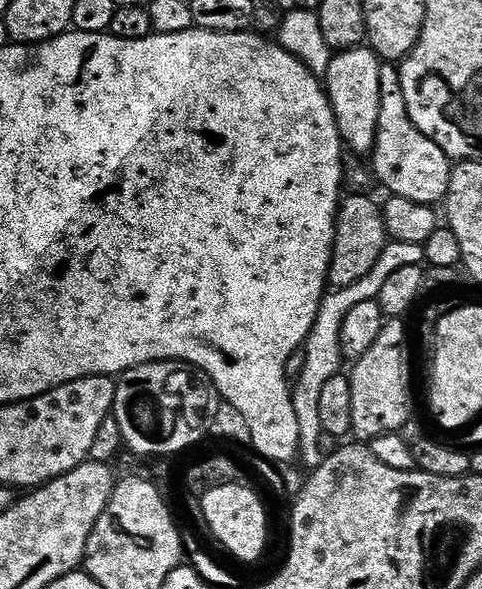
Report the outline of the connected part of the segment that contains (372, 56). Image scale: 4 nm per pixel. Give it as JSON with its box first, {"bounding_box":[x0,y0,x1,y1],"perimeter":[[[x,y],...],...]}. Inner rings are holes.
{"bounding_box":[324,46,383,154],"perimeter":[[[355,46],[341,53],[338,53],[339,62],[336,62],[333,57],[328,61],[333,65],[331,74],[324,74],[329,77],[329,90],[335,102],[334,108],[337,108],[337,117],[334,120],[341,120],[341,127],[337,129],[340,139],[355,152],[359,154],[370,153],[375,145],[375,137],[377,131],[377,121],[379,121],[380,110],[383,106],[381,101],[381,72],[383,68],[379,56],[371,49],[361,48],[362,46]]]}

